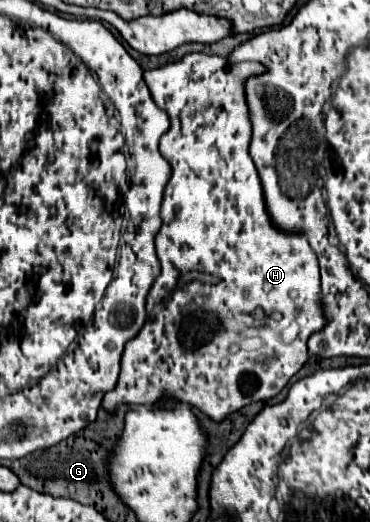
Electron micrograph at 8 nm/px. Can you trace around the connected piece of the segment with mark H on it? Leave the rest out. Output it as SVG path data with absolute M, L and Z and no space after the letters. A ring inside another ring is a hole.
M192 52L186 54L182 60L172 62L168 66L162 68L154 68L144 72L144 80L150 88L150 94L154 98L154 102L164 108L170 116L170 130L160 138L160 152L162 156L168 160L168 164L172 166L172 176L166 184L164 190L164 200L162 200L162 228L156 234L156 254L160 260L160 276L156 278L156 282L152 284L148 296L146 296L146 324L142 326L142 330L138 332L136 338L132 338L128 342L128 346L124 348L122 354L122 370L120 370L120 378L118 384L112 392L108 392L104 396L102 408L106 412L116 412L116 408L120 404L156 404L162 398L174 398L178 402L186 402L194 408L198 408L200 412L204 412L210 420L214 422L222 422L228 414L238 412L240 408L252 404L252 402L260 402L260 400L268 400L274 398L282 392L282 388L290 382L290 378L304 366L304 362L308 360L308 338L314 332L320 332L326 322L328 316L324 314L324 304L322 304L322 294L320 294L320 272L318 272L318 258L314 254L314 250L310 248L308 240L304 238L302 232L284 232L280 228L274 226L268 210L266 210L266 202L264 202L264 192L262 192L262 182L260 176L256 172L256 166L248 154L248 146L250 146L250 138L252 138L252 124L250 124L250 110L248 110L248 102L244 96L244 82L252 76L260 76L264 74L266 66L258 64L258 62L238 62L238 64L230 64L226 58L222 56L208 56L204 52ZM254 308L262 308L266 314L272 312L280 312L282 318L286 322L292 322L296 318L300 332L298 338L292 344L284 344L280 340L278 330L274 328L262 328L258 326L258 322L250 316L250 312ZM220 330L220 340L212 340L212 336Z

